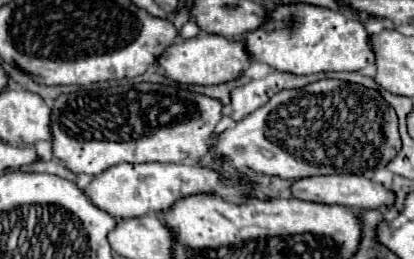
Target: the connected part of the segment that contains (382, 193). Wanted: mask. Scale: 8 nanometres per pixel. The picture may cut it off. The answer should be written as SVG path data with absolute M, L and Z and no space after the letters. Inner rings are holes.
M335 174L335 176L309 176L301 180L293 180L291 194L297 200L307 202L321 202L321 204L341 204L349 206L353 210L367 210L367 208L381 208L387 204L393 204L393 192L387 190L381 184L375 184L359 174Z

